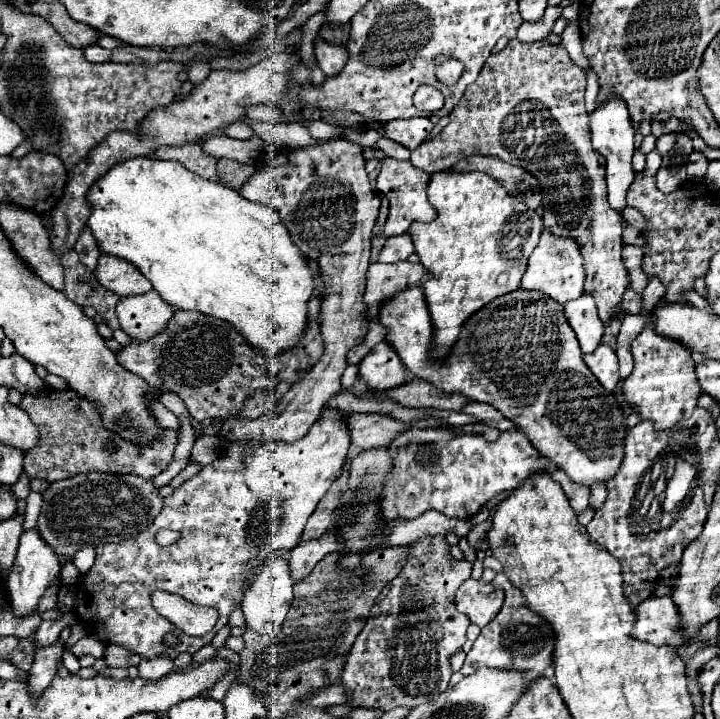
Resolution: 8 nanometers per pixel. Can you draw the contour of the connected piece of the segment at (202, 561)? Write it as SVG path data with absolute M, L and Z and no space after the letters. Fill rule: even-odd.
M323 409L323 417L311 427L311 431L293 445L289 443L265 443L265 445L247 445L247 443L231 443L222 451L217 461L203 467L193 479L185 481L171 497L165 499L161 515L153 521L153 525L139 533L135 539L123 543L105 543L97 547L95 563L91 573L79 577L75 591L73 611L81 621L95 621L95 635L103 645L123 645L131 653L137 653L143 659L169 657L175 659L179 653L195 653L201 647L209 645L219 629L227 625L227 619L233 609L241 605L241 597L251 585L251 579L257 575L259 567L267 559L283 557L293 547L297 547L303 527L311 513L315 511L319 499L331 487L331 483L339 477L349 451L349 433L345 427L345 417L333 409ZM161 529L171 529L181 533L181 537L169 545L161 547L155 543L155 535ZM153 591L167 591L181 595L183 599L215 607L219 611L219 621L203 637L191 637L177 629L171 621L161 617L153 605ZM175 633L179 637L177 647L165 647L163 635Z

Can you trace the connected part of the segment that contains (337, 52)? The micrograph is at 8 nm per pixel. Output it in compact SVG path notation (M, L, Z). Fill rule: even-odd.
M317 39L315 57L317 57L317 65L325 73L325 77L335 77L335 75L339 75L339 71L343 71L345 63L347 63L347 49L329 45L327 41Z

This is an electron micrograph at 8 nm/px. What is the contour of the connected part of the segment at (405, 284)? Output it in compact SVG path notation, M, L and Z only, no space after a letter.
M371 263L367 271L367 291L365 291L365 303L367 303L367 315L369 319L375 319L379 313L379 307L385 299L391 295L397 295L405 289L421 285L421 281L429 273L421 263Z

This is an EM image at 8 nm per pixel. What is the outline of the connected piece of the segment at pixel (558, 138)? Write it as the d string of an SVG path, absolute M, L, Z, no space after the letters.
M511 39L503 51L487 59L477 81L467 87L463 99L451 111L447 127L435 139L421 143L411 153L411 163L421 171L435 173L453 167L457 161L471 155L491 155L499 157L505 163L523 167L531 175L537 175L545 191L541 203L545 211L543 227L547 231L555 231L555 235L571 235L575 241L579 241L587 273L583 293L593 295L601 321L609 323L619 311L623 293L629 285L629 275L621 261L623 217L607 203L605 171L599 163L599 153L595 151L595 147L591 147L591 129L587 123L587 111L583 101L585 87L585 71L571 61L561 45L553 45L549 41L521 43L519 39Z

